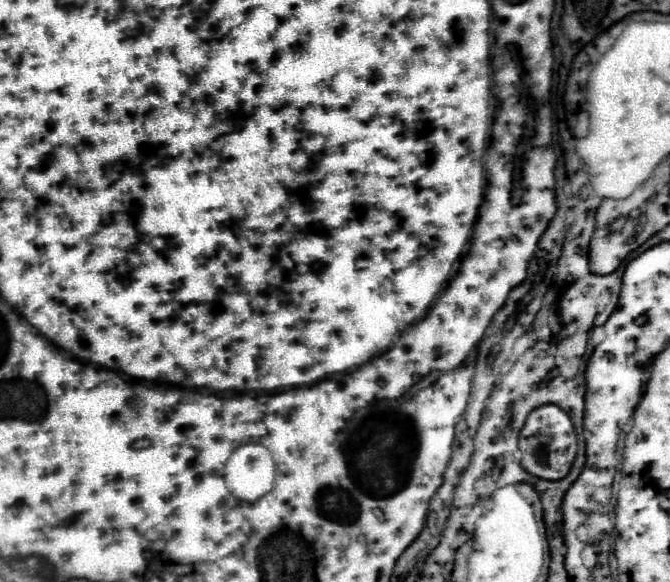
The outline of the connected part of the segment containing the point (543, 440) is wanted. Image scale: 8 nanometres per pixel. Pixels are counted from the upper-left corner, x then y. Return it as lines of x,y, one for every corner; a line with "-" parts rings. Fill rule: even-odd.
541,405
533,409
519,433
519,451
521,451
521,467
539,477
539,479
563,479
575,459
577,451
577,435
573,429
573,423
565,411
561,411
557,405

